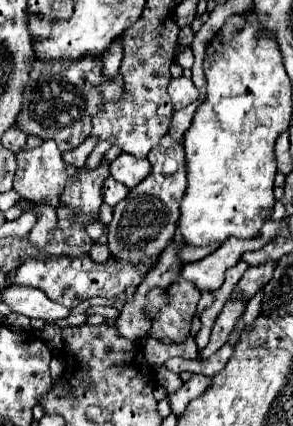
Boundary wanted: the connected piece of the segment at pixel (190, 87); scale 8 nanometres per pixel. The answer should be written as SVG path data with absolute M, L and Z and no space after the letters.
M179 76L179 78L173 78L169 82L169 96L173 98L173 106L175 110L199 100L199 90L195 88L193 80L191 78L185 78L185 76Z

